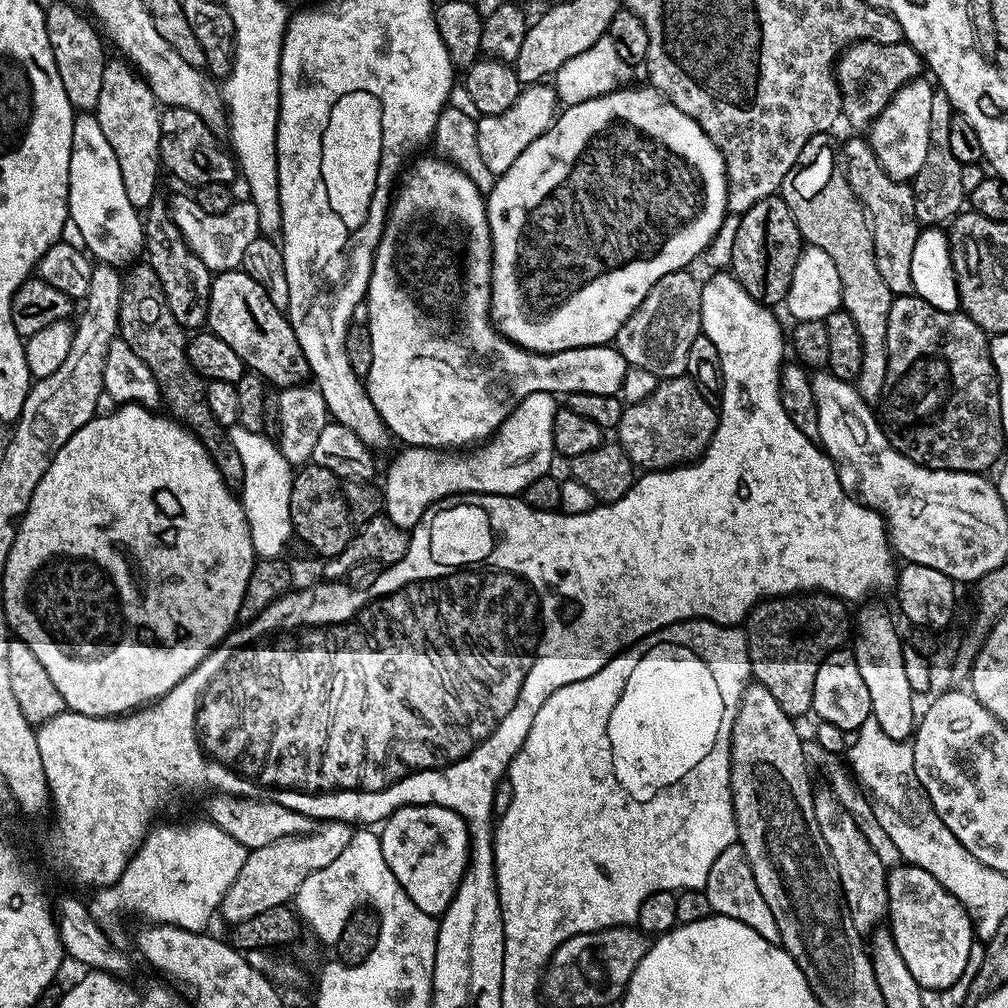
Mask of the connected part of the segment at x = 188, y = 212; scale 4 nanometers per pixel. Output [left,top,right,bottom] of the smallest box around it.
[170,195,260,274]

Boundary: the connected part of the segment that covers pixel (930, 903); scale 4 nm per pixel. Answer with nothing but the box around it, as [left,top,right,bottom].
[886,862,974,990]

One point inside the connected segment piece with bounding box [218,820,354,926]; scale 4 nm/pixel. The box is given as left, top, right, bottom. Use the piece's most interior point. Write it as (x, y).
(271, 875)

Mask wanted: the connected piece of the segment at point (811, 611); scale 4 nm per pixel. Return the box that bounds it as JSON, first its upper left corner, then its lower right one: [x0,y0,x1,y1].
[746,592,850,718]

